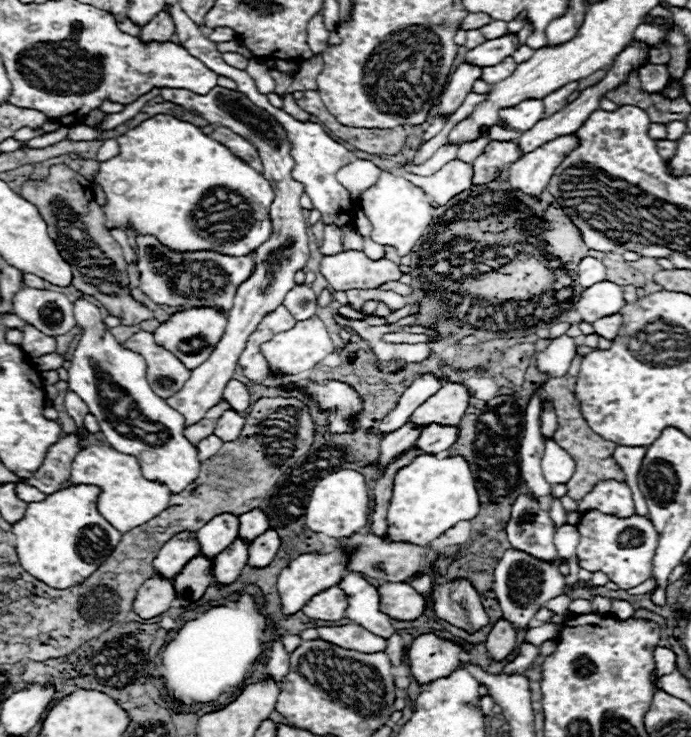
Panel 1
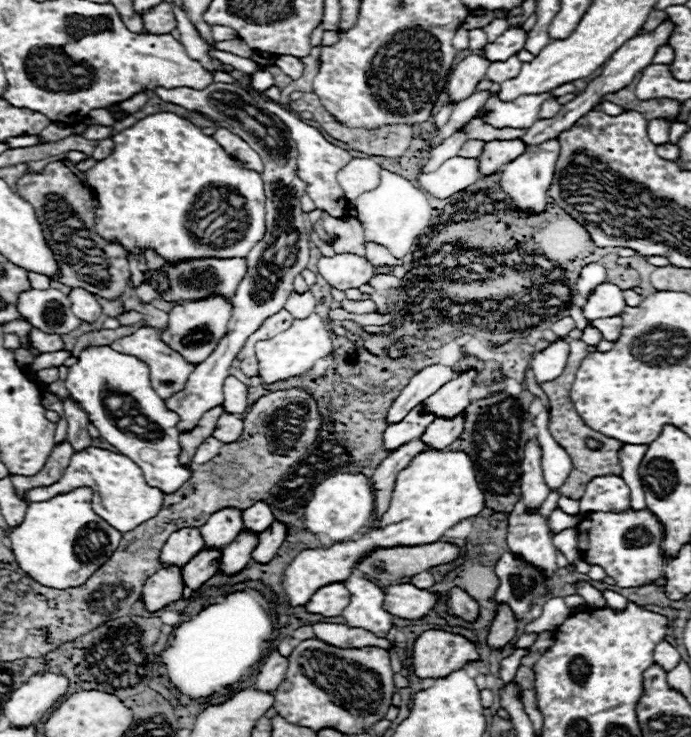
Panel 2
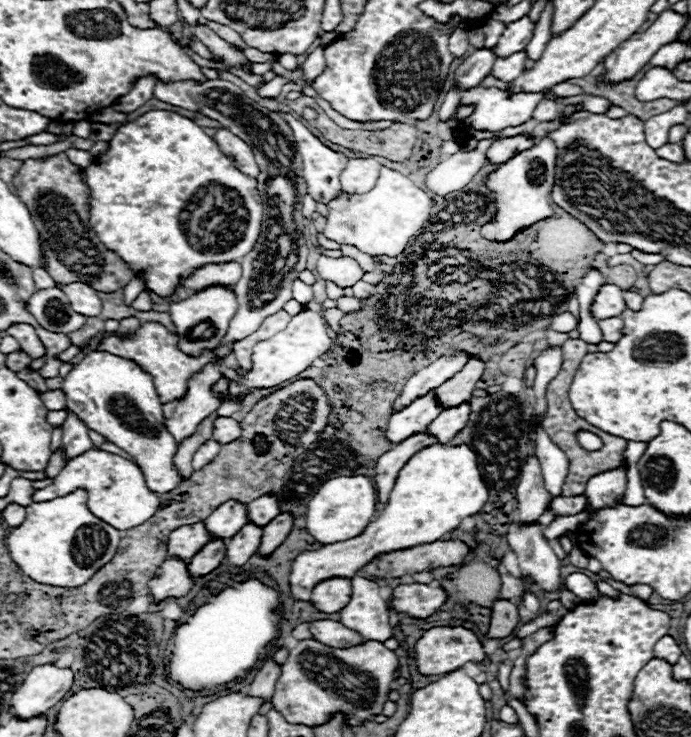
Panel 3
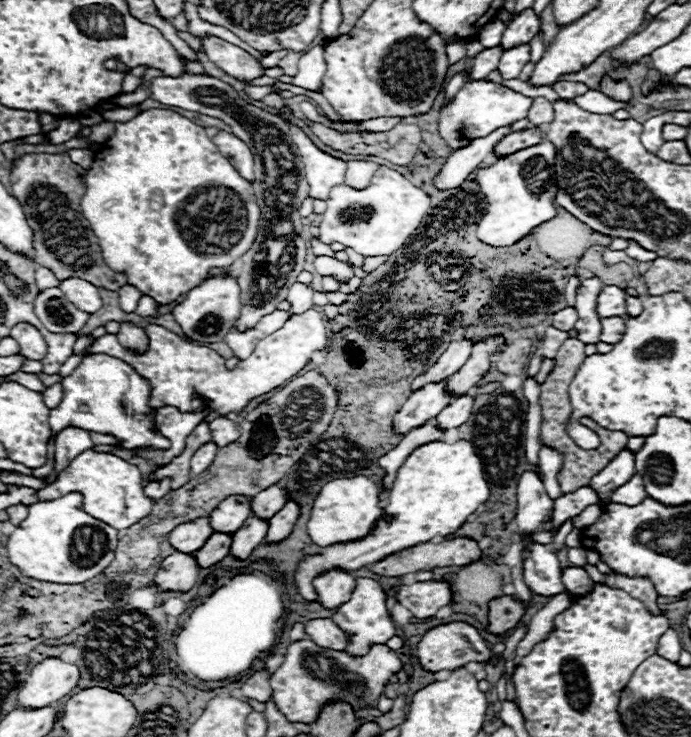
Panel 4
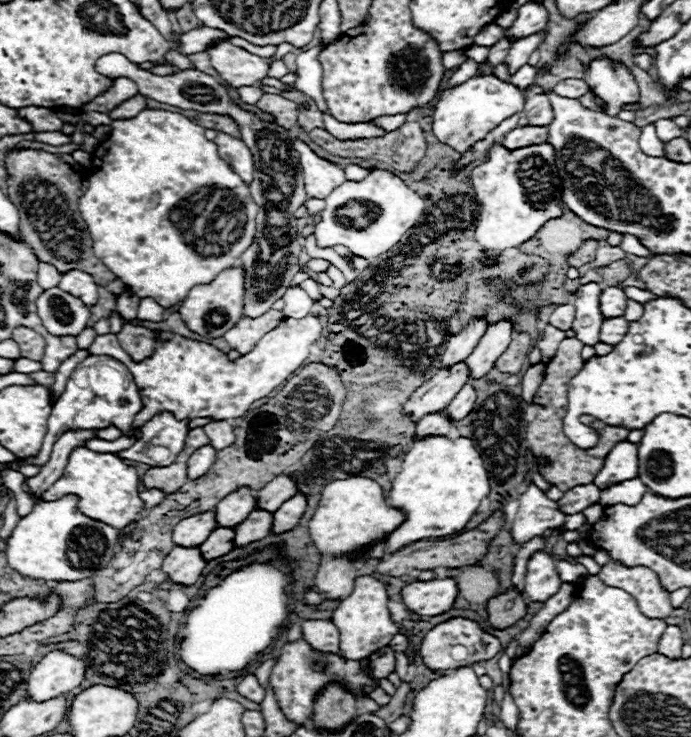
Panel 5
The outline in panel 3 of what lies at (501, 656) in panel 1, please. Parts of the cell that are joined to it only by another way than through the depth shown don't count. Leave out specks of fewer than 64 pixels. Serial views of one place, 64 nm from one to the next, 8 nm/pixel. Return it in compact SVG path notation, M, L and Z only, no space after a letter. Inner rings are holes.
M496 600L492 604L488 638L506 638L518 626L518 608L508 600Z

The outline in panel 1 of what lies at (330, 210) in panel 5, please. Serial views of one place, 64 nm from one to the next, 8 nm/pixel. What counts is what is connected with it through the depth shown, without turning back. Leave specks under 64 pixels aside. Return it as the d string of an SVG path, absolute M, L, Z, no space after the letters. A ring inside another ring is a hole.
M382 172L378 182L360 194L360 206L372 224L372 240L384 246L394 246L400 256L410 254L424 228L430 224L432 206L428 200L430 196L414 186L410 180L390 172Z

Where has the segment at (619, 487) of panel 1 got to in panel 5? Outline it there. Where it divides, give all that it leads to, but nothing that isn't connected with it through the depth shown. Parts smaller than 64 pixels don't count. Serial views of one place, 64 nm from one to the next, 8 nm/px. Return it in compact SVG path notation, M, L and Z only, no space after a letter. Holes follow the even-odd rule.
M620 442L614 446L614 450L606 456L604 468L596 474L594 484L604 490L612 484L624 482L628 478L638 476L638 444Z

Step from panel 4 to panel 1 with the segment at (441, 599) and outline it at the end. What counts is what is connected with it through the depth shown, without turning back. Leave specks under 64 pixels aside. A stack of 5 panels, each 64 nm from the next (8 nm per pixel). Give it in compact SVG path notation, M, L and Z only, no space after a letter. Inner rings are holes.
M384 582L378 594L380 610L394 620L416 620L426 608L426 598L406 582Z

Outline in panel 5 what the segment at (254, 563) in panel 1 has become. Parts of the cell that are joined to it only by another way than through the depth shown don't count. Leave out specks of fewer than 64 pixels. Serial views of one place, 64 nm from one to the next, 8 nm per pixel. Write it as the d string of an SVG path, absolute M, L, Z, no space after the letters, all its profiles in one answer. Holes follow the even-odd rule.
M302 494L292 496L290 500L286 500L276 512L274 512L274 524L272 524L272 532L274 534L282 534L292 530L292 526L296 526L296 522L302 518L306 508L306 498Z

